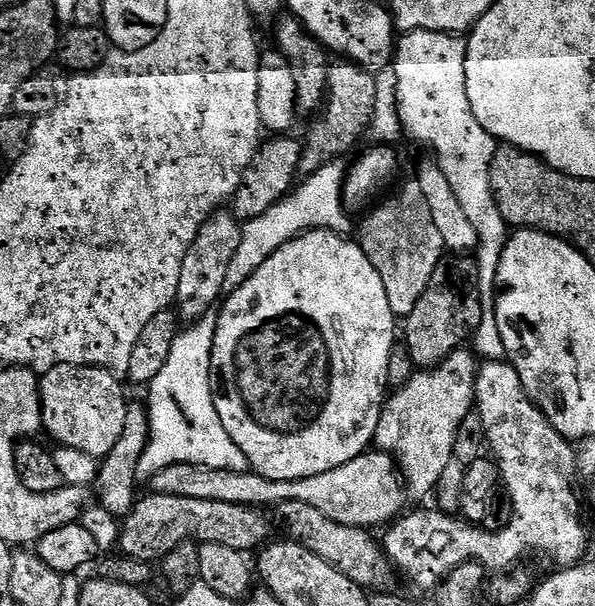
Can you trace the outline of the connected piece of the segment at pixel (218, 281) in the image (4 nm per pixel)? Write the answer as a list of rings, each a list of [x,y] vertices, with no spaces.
[[[227,209],[216,211],[205,221],[205,225],[199,227],[197,237],[185,253],[185,261],[181,265],[181,281],[177,281],[175,303],[180,320],[197,320],[224,298],[228,290],[229,264],[241,245],[242,232],[240,220]]]

